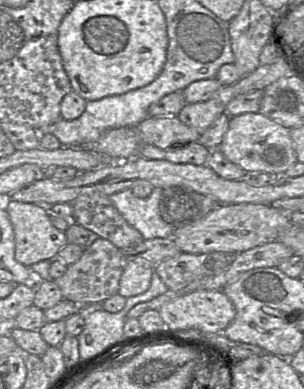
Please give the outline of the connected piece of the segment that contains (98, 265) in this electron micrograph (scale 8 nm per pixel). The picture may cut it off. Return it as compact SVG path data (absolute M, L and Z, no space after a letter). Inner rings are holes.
M99 238L90 247L85 248L78 261L67 266L63 276L53 280L60 288L63 299L79 305L102 304L118 294L120 279L127 265L124 251L110 241Z

